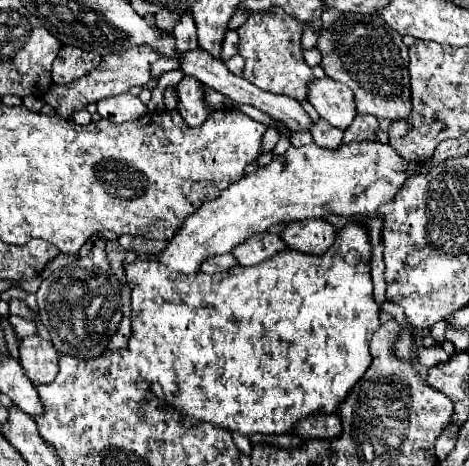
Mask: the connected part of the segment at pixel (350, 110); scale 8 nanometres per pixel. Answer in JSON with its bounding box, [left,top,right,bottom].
[309,77,357,131]

